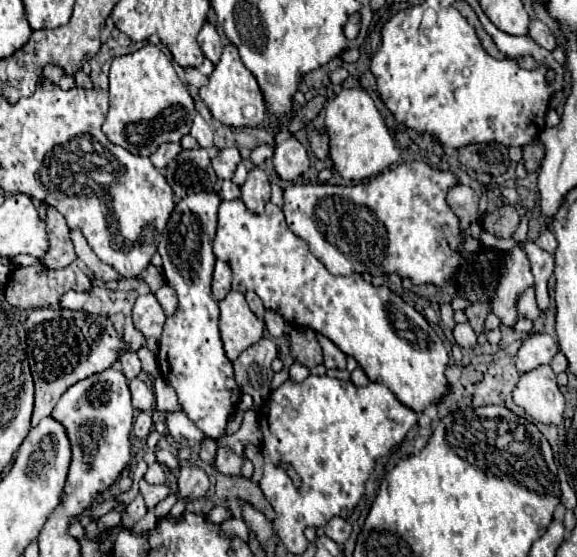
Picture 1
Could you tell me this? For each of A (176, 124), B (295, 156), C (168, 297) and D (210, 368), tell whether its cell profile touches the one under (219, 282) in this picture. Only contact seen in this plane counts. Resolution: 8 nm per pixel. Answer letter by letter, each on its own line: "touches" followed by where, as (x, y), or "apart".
A: apart
B: apart
C: apart
D: touches (211, 283)

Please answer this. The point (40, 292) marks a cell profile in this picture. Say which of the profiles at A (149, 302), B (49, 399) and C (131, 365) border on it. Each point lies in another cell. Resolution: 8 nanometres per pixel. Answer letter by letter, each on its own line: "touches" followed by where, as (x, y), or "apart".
A: apart
B: touches (42, 307)
C: apart

